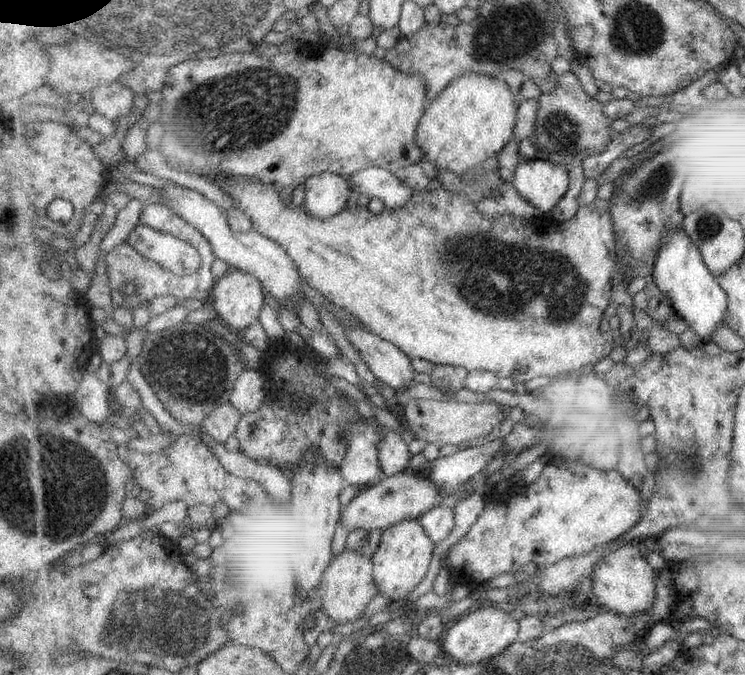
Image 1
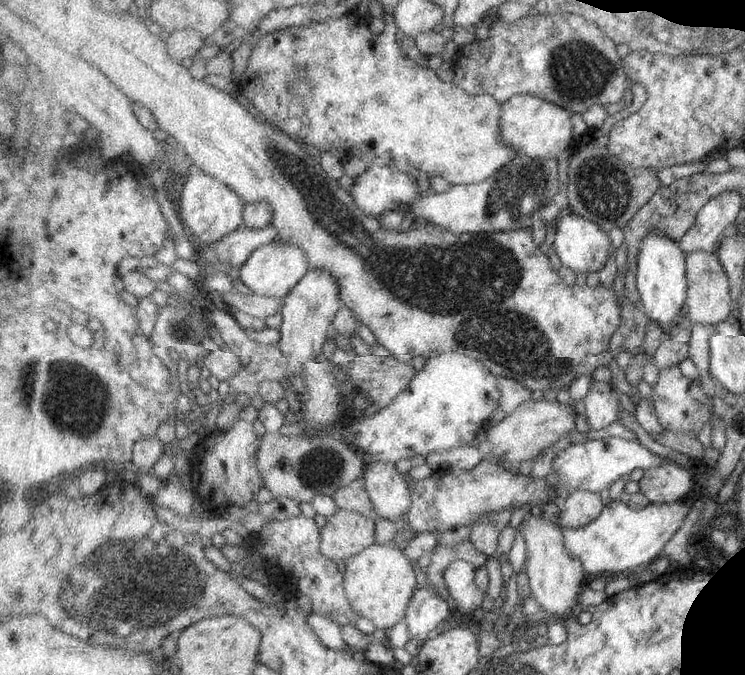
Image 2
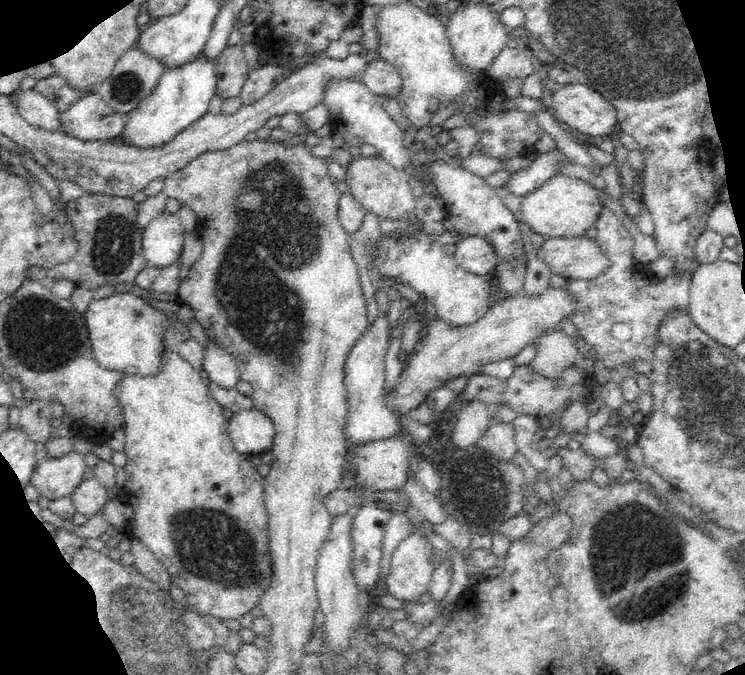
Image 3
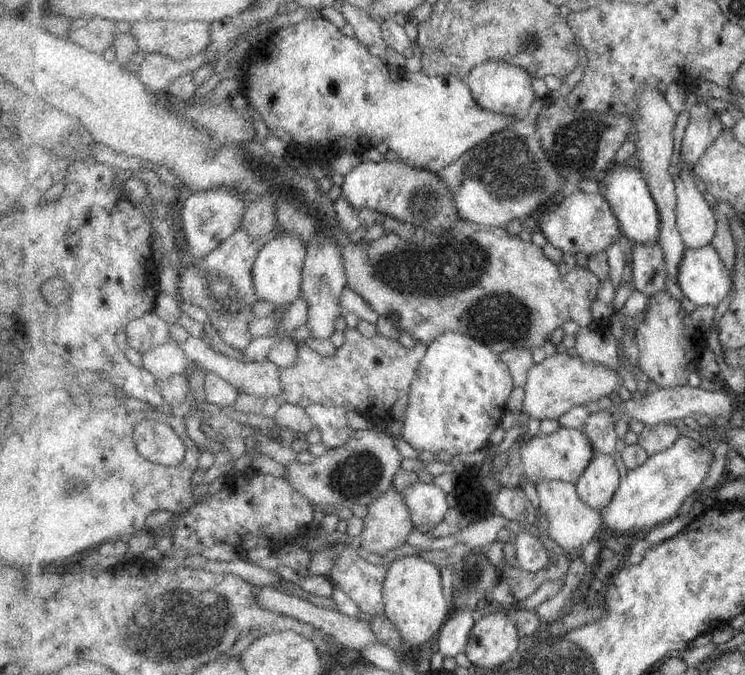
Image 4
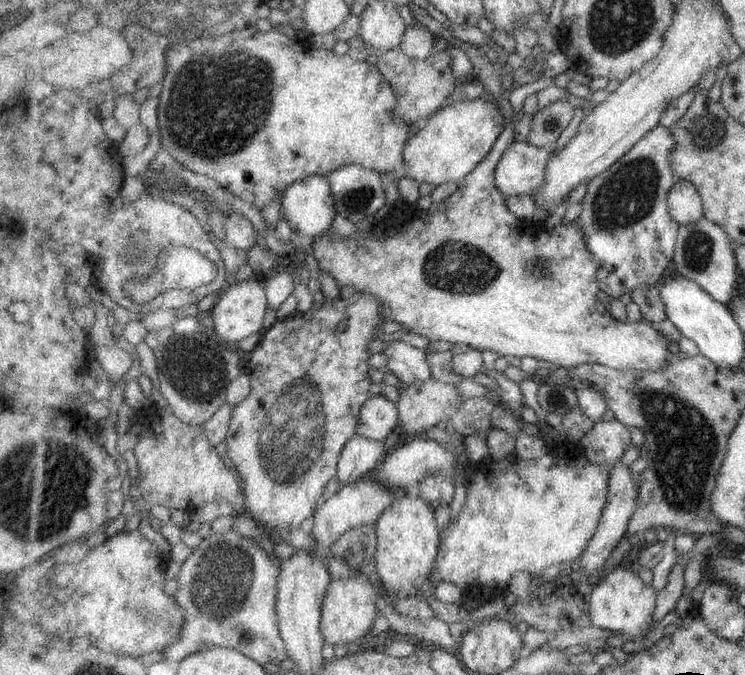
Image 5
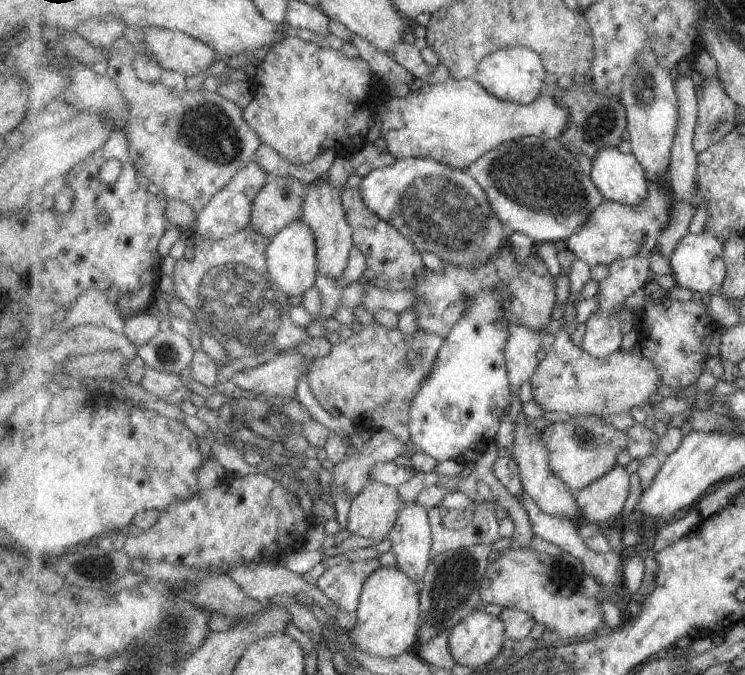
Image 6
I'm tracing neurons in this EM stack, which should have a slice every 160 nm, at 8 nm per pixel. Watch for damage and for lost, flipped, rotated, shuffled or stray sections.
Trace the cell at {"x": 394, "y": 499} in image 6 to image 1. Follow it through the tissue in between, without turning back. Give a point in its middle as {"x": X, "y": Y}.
{"x": 348, "y": 587}

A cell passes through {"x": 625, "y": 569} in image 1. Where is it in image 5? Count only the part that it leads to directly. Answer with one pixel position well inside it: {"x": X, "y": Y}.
{"x": 620, "y": 601}

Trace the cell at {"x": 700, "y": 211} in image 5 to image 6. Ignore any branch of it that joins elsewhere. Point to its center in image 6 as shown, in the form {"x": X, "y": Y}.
{"x": 717, "y": 118}

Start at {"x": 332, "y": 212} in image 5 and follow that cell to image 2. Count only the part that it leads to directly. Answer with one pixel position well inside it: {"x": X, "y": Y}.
{"x": 379, "y": 190}

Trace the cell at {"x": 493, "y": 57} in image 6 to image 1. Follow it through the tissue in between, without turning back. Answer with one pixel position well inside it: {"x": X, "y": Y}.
{"x": 475, "y": 118}

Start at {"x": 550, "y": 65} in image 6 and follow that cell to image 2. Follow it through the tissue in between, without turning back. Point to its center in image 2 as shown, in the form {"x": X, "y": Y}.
{"x": 563, "y": 58}

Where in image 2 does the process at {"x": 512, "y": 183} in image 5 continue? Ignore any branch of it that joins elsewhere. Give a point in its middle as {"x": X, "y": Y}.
{"x": 582, "y": 246}

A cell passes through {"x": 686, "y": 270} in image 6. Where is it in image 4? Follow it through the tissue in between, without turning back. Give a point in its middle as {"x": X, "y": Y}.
{"x": 702, "y": 276}

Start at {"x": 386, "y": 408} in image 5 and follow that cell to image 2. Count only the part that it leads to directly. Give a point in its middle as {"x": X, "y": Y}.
{"x": 391, "y": 497}

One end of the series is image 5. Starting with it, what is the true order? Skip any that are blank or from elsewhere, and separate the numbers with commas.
5, 1, 3, 2, 4, 6

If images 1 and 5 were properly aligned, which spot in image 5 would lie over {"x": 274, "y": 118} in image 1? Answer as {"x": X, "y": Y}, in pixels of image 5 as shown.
{"x": 270, "y": 110}

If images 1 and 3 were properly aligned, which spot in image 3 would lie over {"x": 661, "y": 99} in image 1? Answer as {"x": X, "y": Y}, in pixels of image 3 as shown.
{"x": 33, "y": 194}

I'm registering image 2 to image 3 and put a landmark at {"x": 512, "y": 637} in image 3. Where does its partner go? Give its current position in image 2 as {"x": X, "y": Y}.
{"x": 44, "y": 263}

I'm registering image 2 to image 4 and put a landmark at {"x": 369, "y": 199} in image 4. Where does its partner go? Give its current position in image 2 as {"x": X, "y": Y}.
{"x": 393, "y": 209}

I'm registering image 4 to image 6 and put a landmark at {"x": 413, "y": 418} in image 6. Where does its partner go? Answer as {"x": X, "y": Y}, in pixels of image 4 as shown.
{"x": 422, "y": 413}

